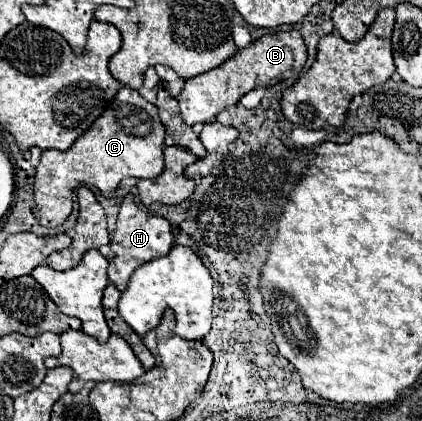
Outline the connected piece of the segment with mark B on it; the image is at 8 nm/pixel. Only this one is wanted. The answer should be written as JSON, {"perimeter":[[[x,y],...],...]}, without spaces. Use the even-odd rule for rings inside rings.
{"perimeter":[[[282,31],[282,33],[268,33],[262,39],[254,41],[246,49],[240,49],[234,57],[230,57],[220,67],[196,75],[186,81],[178,103],[180,113],[186,125],[196,123],[210,123],[216,115],[232,105],[236,105],[248,91],[256,87],[272,87],[284,79],[298,75],[306,65],[306,45],[298,31]]]}

